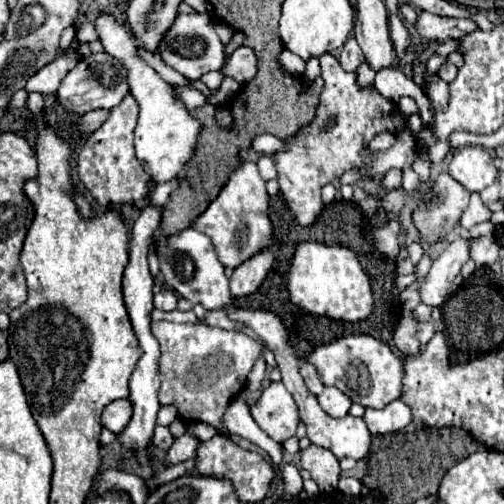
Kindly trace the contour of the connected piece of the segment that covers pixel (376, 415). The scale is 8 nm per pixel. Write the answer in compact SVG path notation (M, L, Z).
M395 399L381 411L365 409L363 419L365 419L365 423L367 423L371 433L385 435L385 433L405 429L413 421L413 411L401 399Z

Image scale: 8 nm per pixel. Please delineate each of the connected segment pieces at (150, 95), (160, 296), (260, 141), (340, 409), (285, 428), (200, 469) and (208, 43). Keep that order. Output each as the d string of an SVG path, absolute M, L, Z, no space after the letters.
M101 11L91 21L99 41L103 43L105 51L119 59L123 67L127 69L129 89L135 101L139 103L139 121L135 127L135 153L137 159L143 163L145 171L153 177L153 181L163 183L179 177L179 171L191 161L191 155L195 155L195 147L199 143L199 131L201 123L191 115L191 111L185 107L183 99L177 95L175 87L167 83L153 67L149 67L139 55L139 47L135 39L129 35L125 25L121 25L111 13Z
M163 289L155 295L155 309L161 311L173 311L177 309L177 295L173 289Z
M259 135L253 139L251 147L261 155L277 155L279 151L287 149L287 143L275 135Z
M325 387L319 395L319 405L329 417L345 417L351 409L351 399L347 399L337 387Z
M271 383L251 407L257 425L277 443L293 437L299 425L297 405L283 383Z
M215 435L213 439L199 443L197 453L195 453L195 467L189 471L189 475L203 475L203 477L215 477L215 479L231 481L235 497L241 503L261 501L267 495L269 485L275 479L275 471L269 463L265 463L257 453L251 453L251 451L237 447L233 441L229 441L223 435Z
M179 13L173 27L167 31L167 35L163 37L163 41L159 45L159 55L169 67L173 67L175 71L179 71L181 75L185 75L189 79L199 79L201 75L209 73L209 71L219 71L225 65L223 43L215 33L211 15L207 15L207 13L205 15L203 13L195 13L195 15Z

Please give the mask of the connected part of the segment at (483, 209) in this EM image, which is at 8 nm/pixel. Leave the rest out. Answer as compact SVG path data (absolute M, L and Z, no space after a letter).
M473 193L473 195L471 195L471 203L469 203L469 207L465 209L465 213L461 215L459 225L461 225L461 229L467 231L467 229L471 229L473 225L477 225L477 223L481 223L481 221L489 221L489 217L491 217L491 213L489 213L487 205L483 205L481 199L479 199L479 195Z

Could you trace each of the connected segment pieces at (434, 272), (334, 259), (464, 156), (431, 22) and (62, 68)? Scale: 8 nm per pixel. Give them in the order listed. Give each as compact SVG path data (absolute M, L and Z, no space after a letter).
M459 237L433 261L429 273L419 283L421 303L431 307L441 307L447 301L449 287L459 275L461 265L469 261L469 239Z
M317 241L299 243L291 259L287 291L293 305L335 321L363 321L373 313L375 305L369 279L357 261L357 255L343 245L325 245Z
M463 147L455 151L449 173L471 193L481 191L499 179L499 169L483 147Z
M421 13L417 27L421 37L433 39L437 43L447 39L463 39L463 35L469 35L471 31L479 29L479 25L473 19L451 19L451 17L439 17L431 13Z
M67 51L63 55L59 55L55 61L51 61L47 67L43 67L39 73L35 73L25 89L27 91L39 91L41 95L49 95L55 93L59 89L61 79L81 61L81 53L79 51Z

